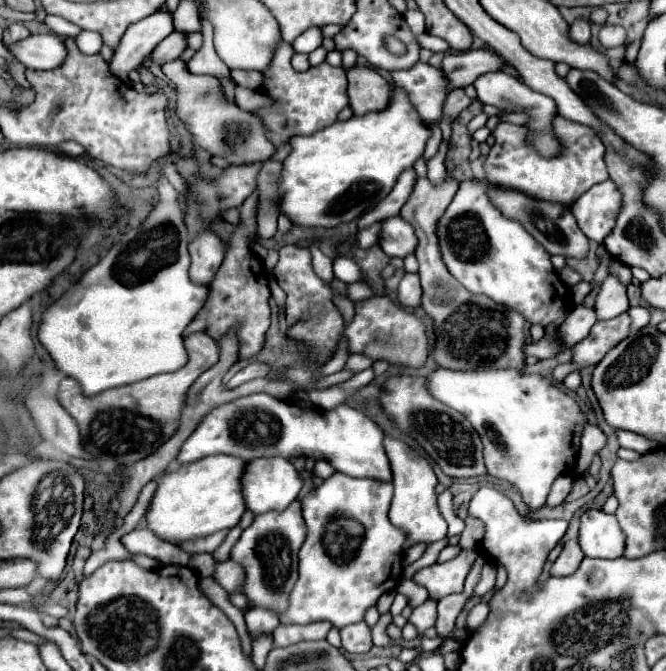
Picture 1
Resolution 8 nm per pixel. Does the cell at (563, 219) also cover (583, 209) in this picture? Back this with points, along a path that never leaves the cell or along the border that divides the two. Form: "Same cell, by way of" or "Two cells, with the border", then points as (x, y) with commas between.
Two cells, with the border (569, 209), (574, 214), (575, 220), (578, 222), (580, 229), (586, 234), (586, 237), (590, 241)

